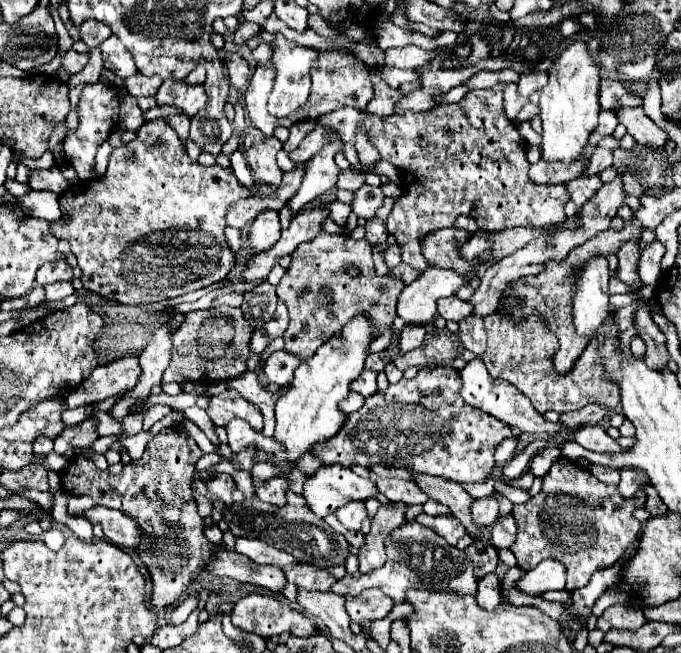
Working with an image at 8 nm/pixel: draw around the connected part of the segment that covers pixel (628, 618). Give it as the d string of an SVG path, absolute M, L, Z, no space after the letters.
M613 604L609 606L599 618L597 618L597 628L603 632L609 632L611 628L625 628L625 630L637 630L645 624L645 616L641 610L625 608L623 604Z

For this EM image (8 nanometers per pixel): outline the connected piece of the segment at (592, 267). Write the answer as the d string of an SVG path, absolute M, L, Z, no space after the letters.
M597 256L591 258L581 270L579 270L579 280L577 280L577 290L573 298L573 322L577 326L577 334L591 338L599 336L599 328L609 316L609 264L607 258Z

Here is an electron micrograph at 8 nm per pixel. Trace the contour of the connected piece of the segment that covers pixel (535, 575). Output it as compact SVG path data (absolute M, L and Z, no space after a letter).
M543 560L519 580L519 590L531 596L541 596L547 590L565 588L565 566L557 560Z

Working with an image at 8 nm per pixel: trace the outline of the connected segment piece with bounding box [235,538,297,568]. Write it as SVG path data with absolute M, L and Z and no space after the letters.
M237 538L235 550L245 554L247 558L251 558L255 564L277 564L281 568L297 564L295 556L291 556L291 554L287 554L283 550L277 550L277 548L273 548L273 546L265 544L265 542L251 540L251 538Z

